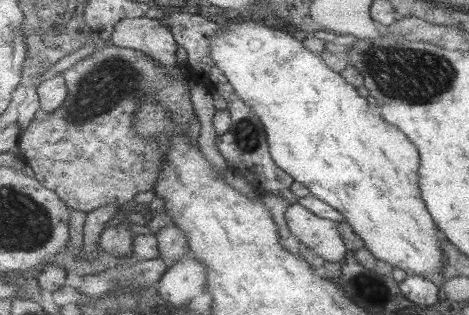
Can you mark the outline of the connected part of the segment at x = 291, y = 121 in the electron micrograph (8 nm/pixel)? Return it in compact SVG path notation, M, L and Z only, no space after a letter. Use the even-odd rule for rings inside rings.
M235 16L233 25L227 27L222 26L222 33L218 33L212 40L211 57L215 61L215 65L225 73L229 81L234 85L236 92L241 99L253 108L257 117L264 123L265 131L268 133L270 143L270 152L272 158L277 165L284 169L289 175L293 176L296 182L302 183L311 190L314 197L319 198L321 202L325 202L342 213L349 225L353 227L355 233L364 242L364 249L381 261L390 263L393 267L403 269L409 276L419 275L431 279L435 282L442 282L442 271L446 266L447 256L445 250L441 247L441 241L437 239L438 225L433 219L432 213L429 213L427 203L423 198L422 189L419 189L419 177L421 167L420 149L399 129L396 125L379 117L381 113L369 108L369 103L365 97L361 97L357 92L356 86L352 82L347 81L340 72L332 71L320 55L311 53L309 49L305 49L301 43L301 35L288 35L283 30L275 30L267 23L263 23L259 18ZM235 21L245 21L243 25L235 25Z

